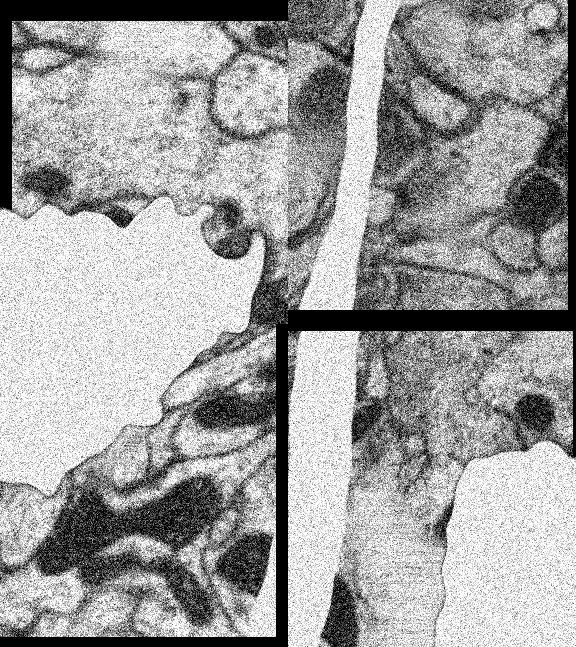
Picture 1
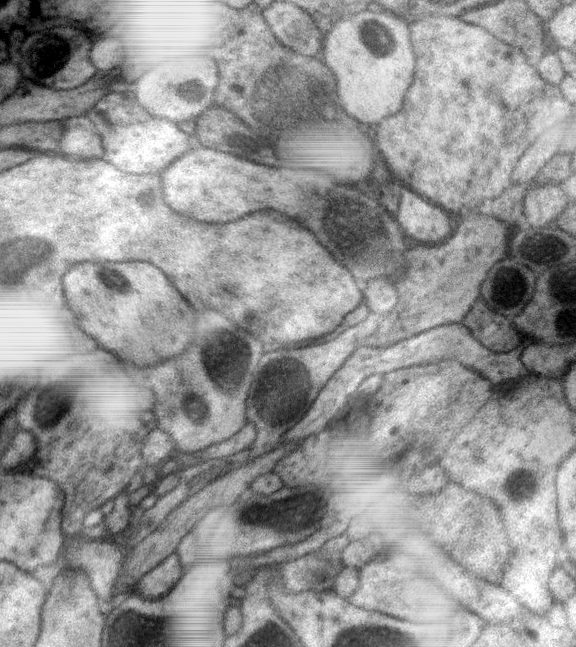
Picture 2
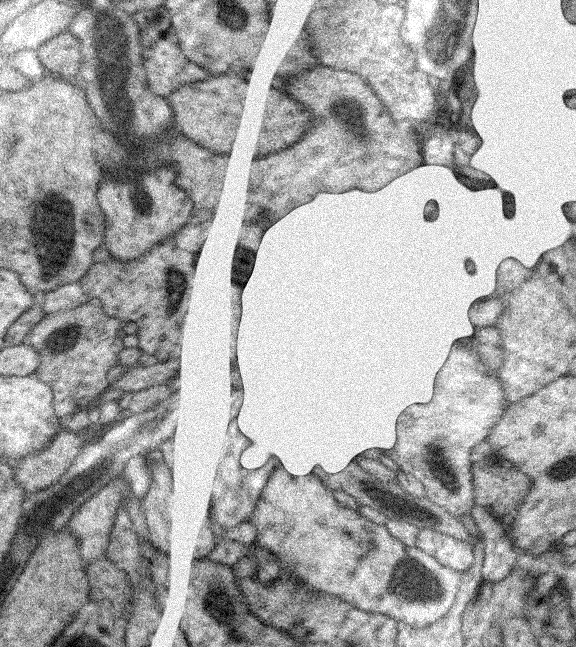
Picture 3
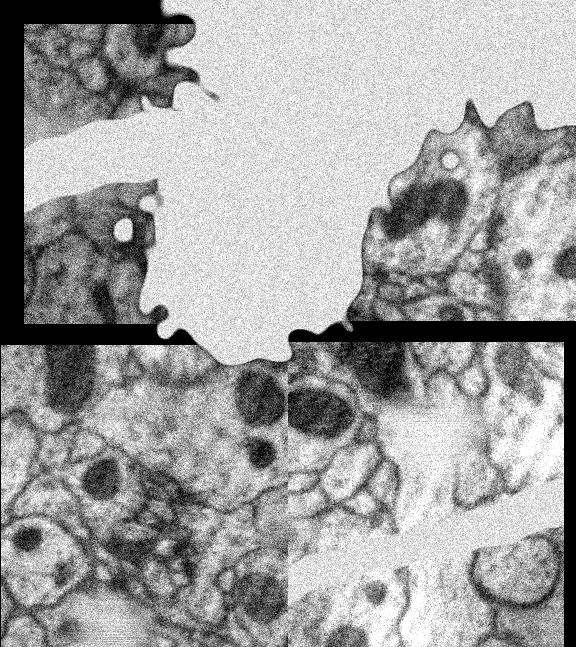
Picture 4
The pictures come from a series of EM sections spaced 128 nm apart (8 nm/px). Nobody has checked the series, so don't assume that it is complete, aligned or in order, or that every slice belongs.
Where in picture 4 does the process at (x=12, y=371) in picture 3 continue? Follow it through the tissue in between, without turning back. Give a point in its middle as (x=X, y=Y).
(x=43, y=496)

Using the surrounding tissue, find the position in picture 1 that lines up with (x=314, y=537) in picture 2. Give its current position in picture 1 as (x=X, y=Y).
(x=373, y=463)

